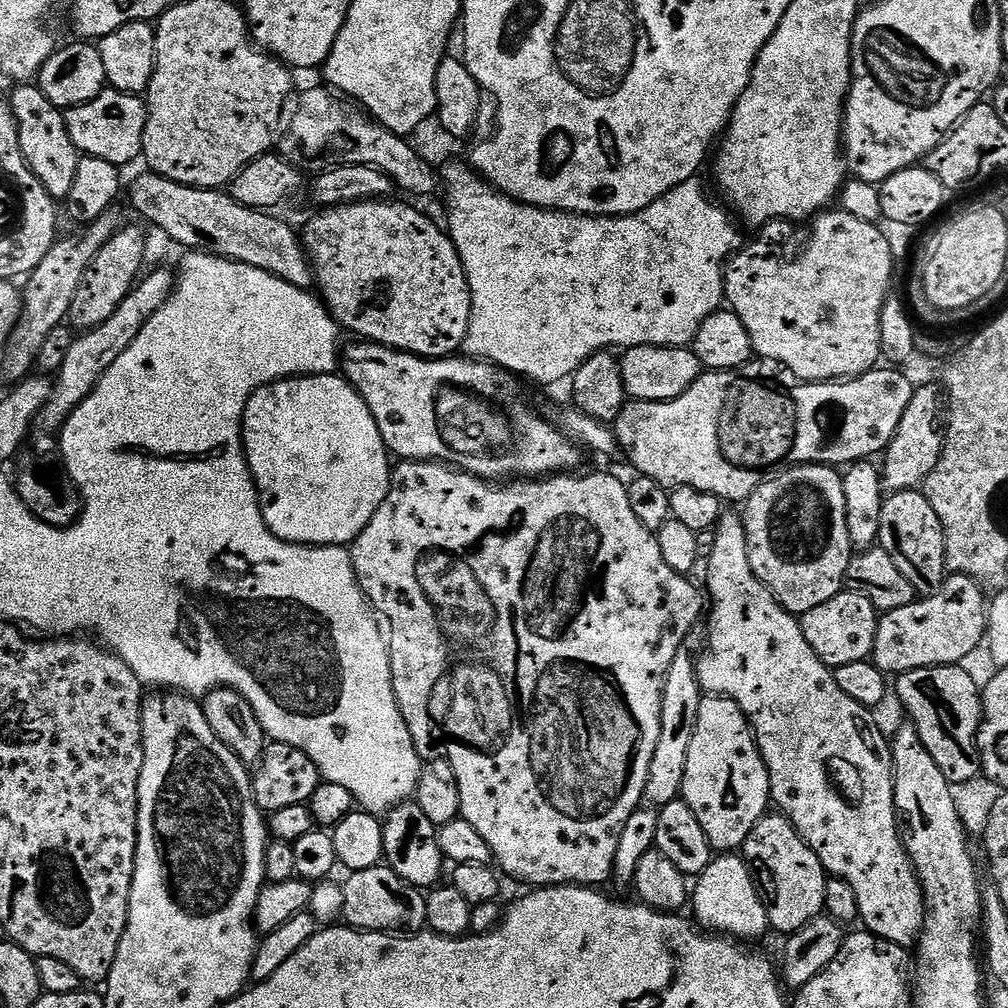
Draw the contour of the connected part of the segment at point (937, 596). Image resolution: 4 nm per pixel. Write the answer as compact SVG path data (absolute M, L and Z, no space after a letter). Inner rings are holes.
M949 575L932 595L880 616L870 659L886 674L937 668L943 664L959 665L979 644L981 647L985 643L988 605L986 593L974 581Z

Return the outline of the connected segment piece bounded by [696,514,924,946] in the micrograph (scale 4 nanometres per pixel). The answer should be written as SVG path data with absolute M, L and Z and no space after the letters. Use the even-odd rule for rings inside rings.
M721 515L720 523L716 525L714 531L716 533L714 546L706 557L706 564L708 564L708 592L706 588L706 596L707 599L708 596L712 599L712 617L709 618L708 624L706 623L707 655L696 661L700 687L705 693L713 696L728 696L743 710L744 717L748 719L749 724L752 725L752 731L756 733L756 745L760 748L765 766L768 767L768 777L772 787L771 803L775 807L776 804L780 807L777 809L796 827L798 834L810 846L810 850L814 850L814 854L818 854L825 873L829 877L850 882L850 887L853 888L854 894L858 898L859 923L867 931L873 932L874 935L886 942L905 946L915 945L924 926L924 892L920 889L920 879L916 876L916 868L910 862L904 849L904 843L900 840L900 830L896 823L892 750L889 737L887 735L884 737L880 733L880 728L876 725L875 718L872 717L875 715L869 709L854 702L854 698L850 698L850 694L842 694L833 669L826 667L818 658L818 654L814 654L814 650L810 650L810 642L806 642L806 638L802 634L799 619L783 608L773 596L772 591L754 574L754 570L750 566L750 554L748 553L743 519L739 515Z

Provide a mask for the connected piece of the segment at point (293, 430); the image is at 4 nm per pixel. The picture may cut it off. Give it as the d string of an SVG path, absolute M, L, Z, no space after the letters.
M340 374L275 380L253 392L242 421L244 454L256 481L264 525L290 546L348 546L366 530L390 491L394 471L370 406Z

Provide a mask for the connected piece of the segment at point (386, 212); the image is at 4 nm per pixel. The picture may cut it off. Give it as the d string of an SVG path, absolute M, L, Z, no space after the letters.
M391 199L359 200L356 204L337 204L325 207L308 225L302 228L302 245L308 253L308 262L312 266L315 287L320 287L318 296L332 314L341 329L353 332L353 337L363 338L374 344L383 344L385 348L394 348L397 352L411 352L414 356L425 358L443 358L459 353L464 346L464 339L470 326L470 310L472 299L468 289L468 279L464 273L462 262L458 258L458 250L454 246L452 237L443 227L440 228L428 216L423 216L416 208L408 204L391 204Z

